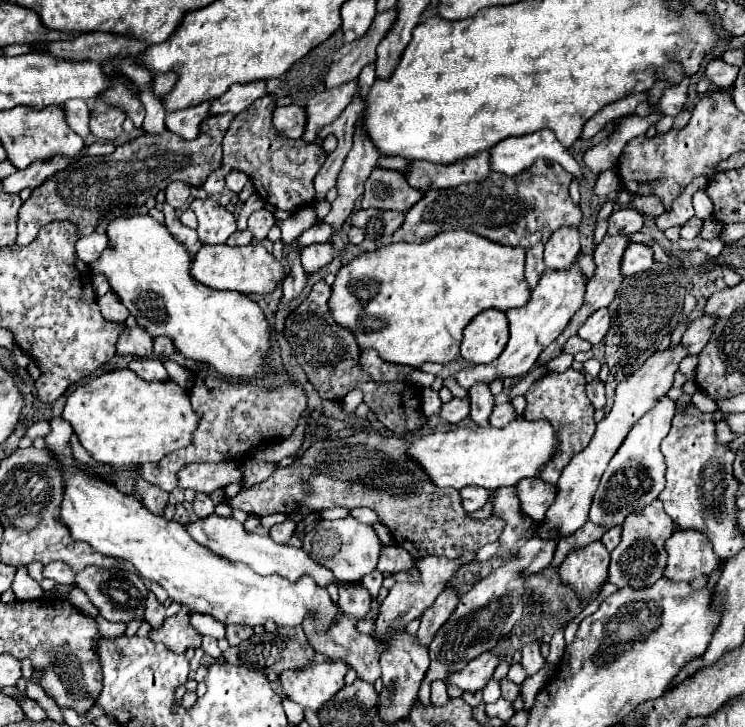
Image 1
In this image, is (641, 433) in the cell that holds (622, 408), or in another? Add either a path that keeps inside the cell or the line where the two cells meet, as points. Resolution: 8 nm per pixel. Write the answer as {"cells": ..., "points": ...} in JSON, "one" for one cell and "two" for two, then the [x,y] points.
{"cells":"two","points":[[604,473],[609,466],[610,460],[615,456],[619,447],[627,438],[633,425],[639,419],[642,419],[661,397],[666,396]]}

